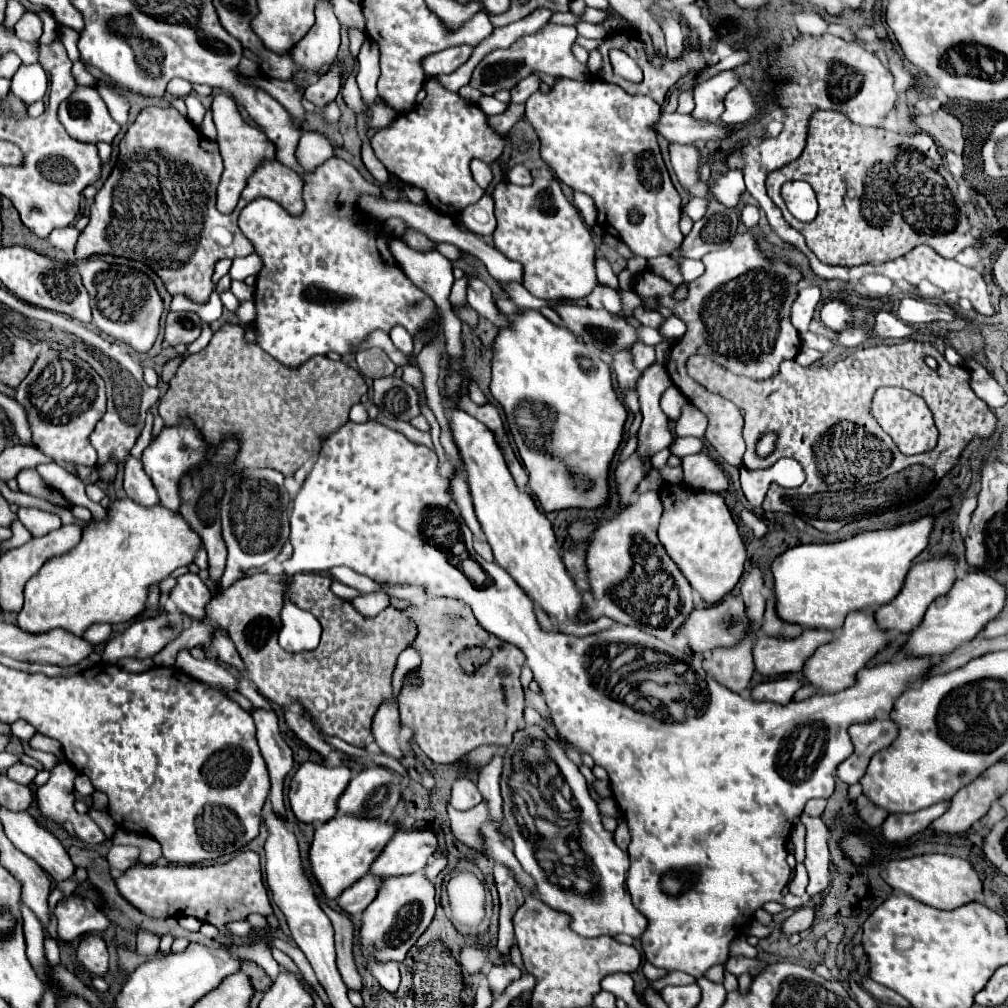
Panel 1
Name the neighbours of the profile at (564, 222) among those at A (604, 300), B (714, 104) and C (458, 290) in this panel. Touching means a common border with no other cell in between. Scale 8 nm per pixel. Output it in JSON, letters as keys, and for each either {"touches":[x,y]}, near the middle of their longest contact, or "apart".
{"A":{"touches":[591,291]},"B":"apart","C":"apart"}

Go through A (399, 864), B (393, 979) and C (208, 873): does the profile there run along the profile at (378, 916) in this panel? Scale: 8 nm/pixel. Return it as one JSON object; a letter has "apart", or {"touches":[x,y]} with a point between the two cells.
{"A":{"touches":[403,874]},"B":{"touches":[384,961]},"C":"apart"}

